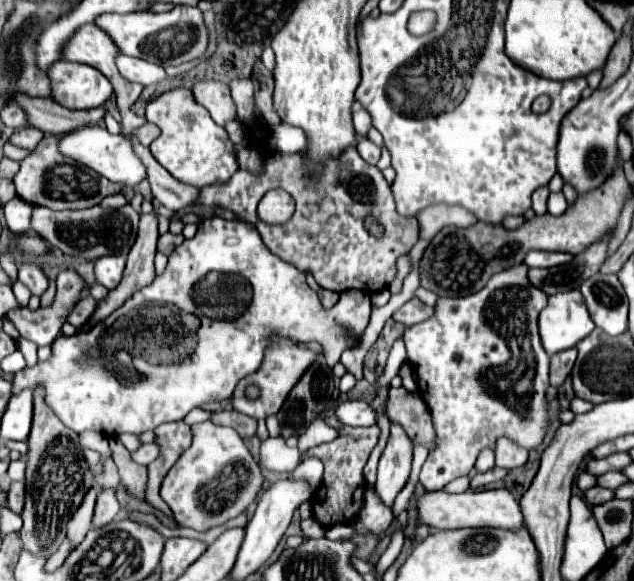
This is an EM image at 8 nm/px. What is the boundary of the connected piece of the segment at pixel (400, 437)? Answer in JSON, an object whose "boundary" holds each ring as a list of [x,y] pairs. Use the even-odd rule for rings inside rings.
{"boundary":[[[391,423],[391,435],[379,461],[377,493],[385,505],[393,505],[397,493],[405,487],[413,461],[413,443],[399,423]]]}

